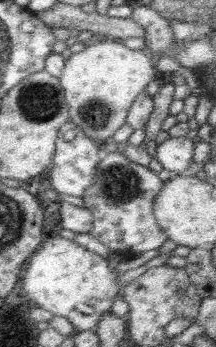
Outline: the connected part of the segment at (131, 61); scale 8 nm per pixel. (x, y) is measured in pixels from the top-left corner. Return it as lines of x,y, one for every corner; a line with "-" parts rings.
108,39
73,53
65,60
59,79
69,105
71,122
75,122
85,136
100,143
111,141
114,132
126,122
137,95
159,76
161,74
150,52
132,50
123,45
121,40

